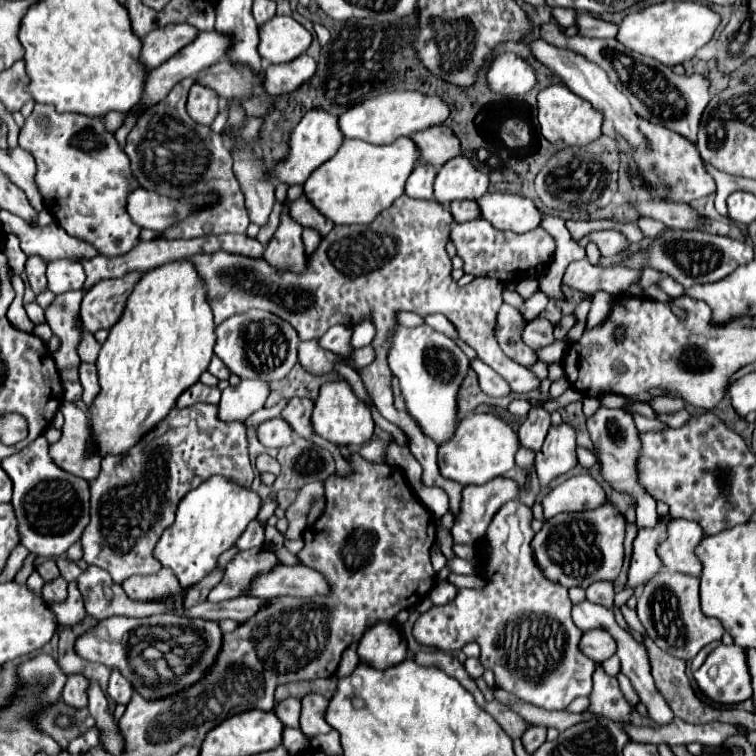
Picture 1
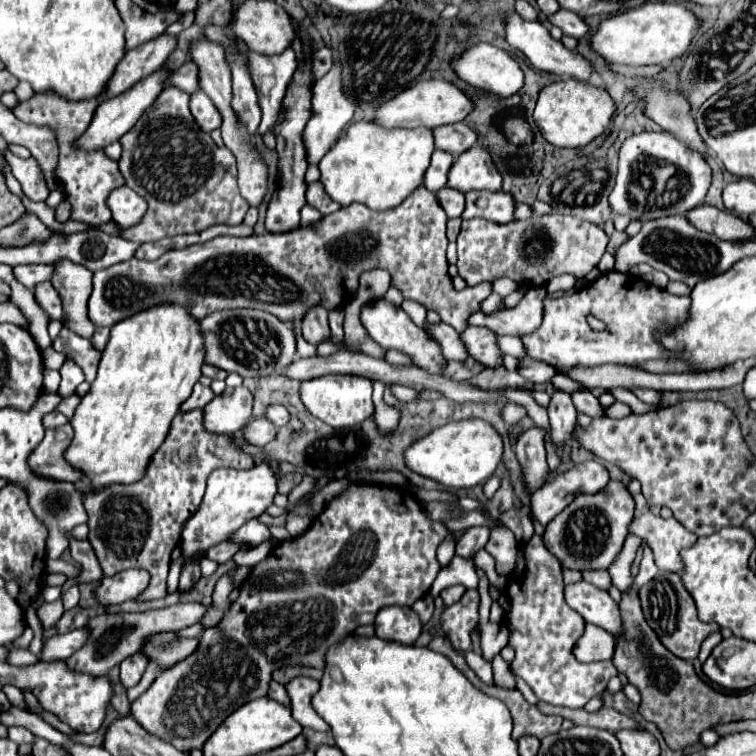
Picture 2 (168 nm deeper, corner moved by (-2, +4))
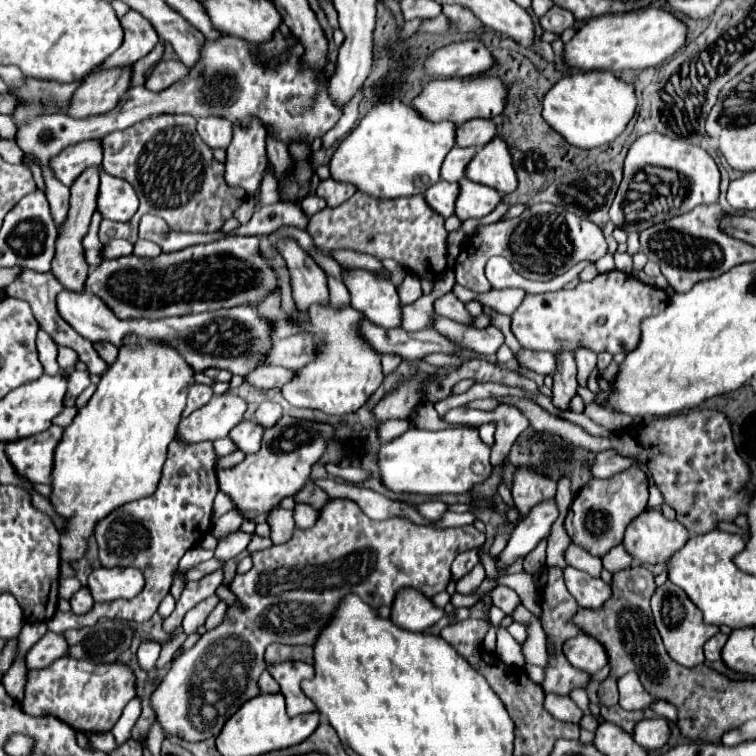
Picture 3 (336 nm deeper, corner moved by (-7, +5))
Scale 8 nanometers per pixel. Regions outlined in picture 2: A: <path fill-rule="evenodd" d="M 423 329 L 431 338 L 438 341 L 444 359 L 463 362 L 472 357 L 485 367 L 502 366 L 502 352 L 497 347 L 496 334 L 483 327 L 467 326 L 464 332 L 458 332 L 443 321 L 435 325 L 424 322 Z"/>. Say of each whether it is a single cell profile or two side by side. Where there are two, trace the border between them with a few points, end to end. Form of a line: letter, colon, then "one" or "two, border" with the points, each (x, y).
A: two, border (458, 332), (457, 334), (464, 344), (468, 356)

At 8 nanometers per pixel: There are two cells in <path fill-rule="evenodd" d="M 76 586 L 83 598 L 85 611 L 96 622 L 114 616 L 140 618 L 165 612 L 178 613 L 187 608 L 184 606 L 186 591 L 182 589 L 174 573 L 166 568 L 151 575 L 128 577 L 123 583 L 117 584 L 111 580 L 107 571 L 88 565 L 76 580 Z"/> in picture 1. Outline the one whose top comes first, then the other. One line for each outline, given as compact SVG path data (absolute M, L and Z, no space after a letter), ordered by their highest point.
M88 565L87 569L79 575L79 578L76 580L76 586L83 598L85 611L87 611L88 616L94 618L96 622L114 616L140 618L170 612L173 604L170 599L147 602L133 601L131 598L127 597L121 584L117 584L115 581L111 580L111 576L109 576L107 571L93 565Z
M162 568L151 575L132 576L121 583L127 597L133 601L159 601L170 599L173 604L170 612L184 611L186 591L182 589L179 581L172 571Z

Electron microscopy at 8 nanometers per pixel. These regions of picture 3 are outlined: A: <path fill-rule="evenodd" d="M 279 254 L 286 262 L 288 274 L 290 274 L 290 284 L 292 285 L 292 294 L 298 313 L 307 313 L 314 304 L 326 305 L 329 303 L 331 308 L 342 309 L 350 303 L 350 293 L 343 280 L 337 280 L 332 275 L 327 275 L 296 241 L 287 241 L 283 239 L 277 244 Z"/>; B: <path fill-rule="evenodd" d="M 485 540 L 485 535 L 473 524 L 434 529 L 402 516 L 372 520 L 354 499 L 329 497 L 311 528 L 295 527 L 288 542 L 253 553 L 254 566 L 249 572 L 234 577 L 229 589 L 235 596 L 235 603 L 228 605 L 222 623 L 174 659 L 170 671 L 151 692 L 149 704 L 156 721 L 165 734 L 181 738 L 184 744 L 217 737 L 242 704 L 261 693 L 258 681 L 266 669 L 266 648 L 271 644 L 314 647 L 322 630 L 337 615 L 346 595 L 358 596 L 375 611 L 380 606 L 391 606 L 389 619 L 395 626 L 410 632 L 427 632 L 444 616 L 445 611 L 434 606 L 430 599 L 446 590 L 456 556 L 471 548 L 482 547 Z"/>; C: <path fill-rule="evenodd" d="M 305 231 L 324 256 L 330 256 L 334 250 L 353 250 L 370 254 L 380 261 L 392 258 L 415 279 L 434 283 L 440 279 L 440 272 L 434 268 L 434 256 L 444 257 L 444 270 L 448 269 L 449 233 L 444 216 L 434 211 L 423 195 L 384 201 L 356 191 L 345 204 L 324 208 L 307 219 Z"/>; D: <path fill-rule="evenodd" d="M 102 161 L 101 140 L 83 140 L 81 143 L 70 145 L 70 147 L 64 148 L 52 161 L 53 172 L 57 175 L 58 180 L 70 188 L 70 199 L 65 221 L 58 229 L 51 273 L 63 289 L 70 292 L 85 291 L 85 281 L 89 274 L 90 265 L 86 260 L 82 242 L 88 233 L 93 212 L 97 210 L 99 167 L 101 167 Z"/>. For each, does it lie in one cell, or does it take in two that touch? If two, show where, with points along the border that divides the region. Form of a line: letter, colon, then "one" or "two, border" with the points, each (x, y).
A: two, border (327, 275), (326, 282), (329, 302)
B: two, border (429, 599), (419, 591), (405, 586), (396, 593), (391, 605)
C: one
D: two, border (98, 167), (88, 167), (69, 187)

